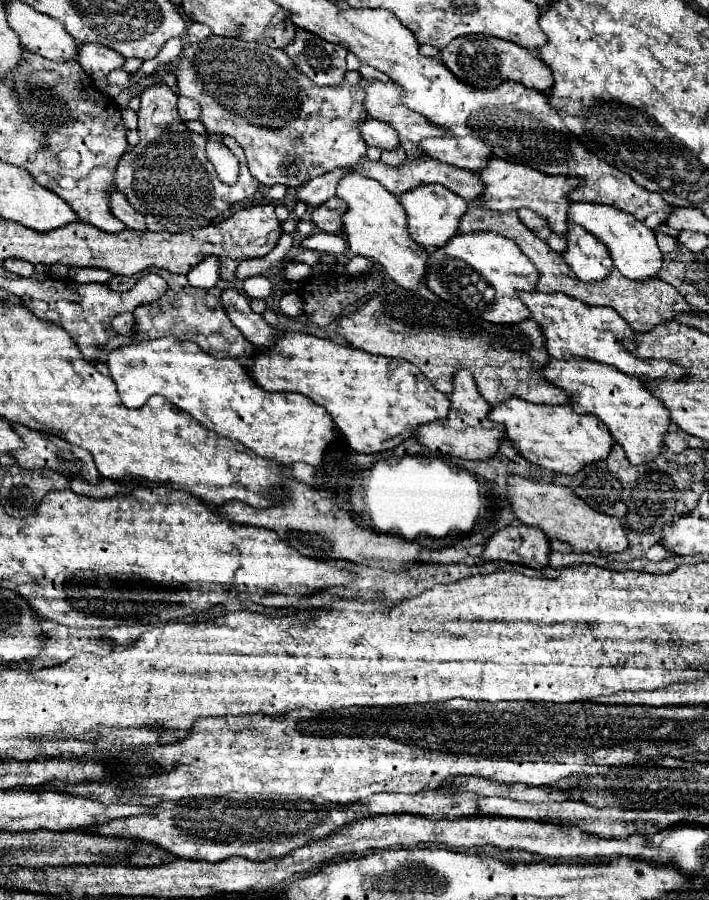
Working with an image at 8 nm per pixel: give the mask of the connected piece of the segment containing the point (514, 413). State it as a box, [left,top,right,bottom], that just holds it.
[489,397,613,475]

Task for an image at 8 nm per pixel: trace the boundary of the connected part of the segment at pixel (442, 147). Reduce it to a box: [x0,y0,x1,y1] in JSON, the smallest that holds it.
[421,137,491,171]

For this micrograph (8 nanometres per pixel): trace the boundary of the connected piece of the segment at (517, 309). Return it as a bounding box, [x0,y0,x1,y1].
[427,233,537,323]

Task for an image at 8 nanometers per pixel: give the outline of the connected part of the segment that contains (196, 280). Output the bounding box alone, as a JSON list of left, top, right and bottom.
[187,257,219,287]

